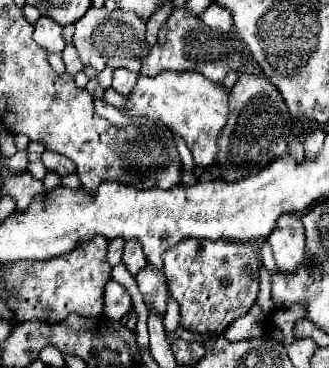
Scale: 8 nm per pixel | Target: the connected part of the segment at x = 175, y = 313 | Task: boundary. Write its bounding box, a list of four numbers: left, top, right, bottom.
[163,296,179,340]

